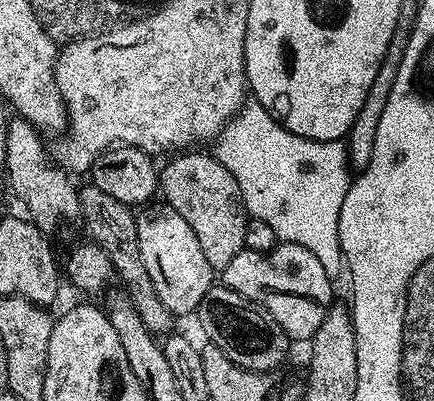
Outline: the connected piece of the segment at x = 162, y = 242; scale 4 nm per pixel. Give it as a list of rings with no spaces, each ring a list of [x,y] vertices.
[[[166,202],[144,207],[136,215],[135,221],[141,258],[145,262],[145,270],[149,270],[149,278],[153,278],[153,290],[157,290],[157,298],[161,298],[161,302],[165,302],[165,306],[169,306],[176,317],[183,316],[186,312],[194,313],[203,303],[207,291],[213,287],[213,270],[205,258],[205,250],[201,250],[201,242],[197,242],[197,234],[193,234],[193,226],[189,226],[189,222],[185,222],[185,218],[181,218],[181,214],[177,214],[177,210],[170,208]]]

